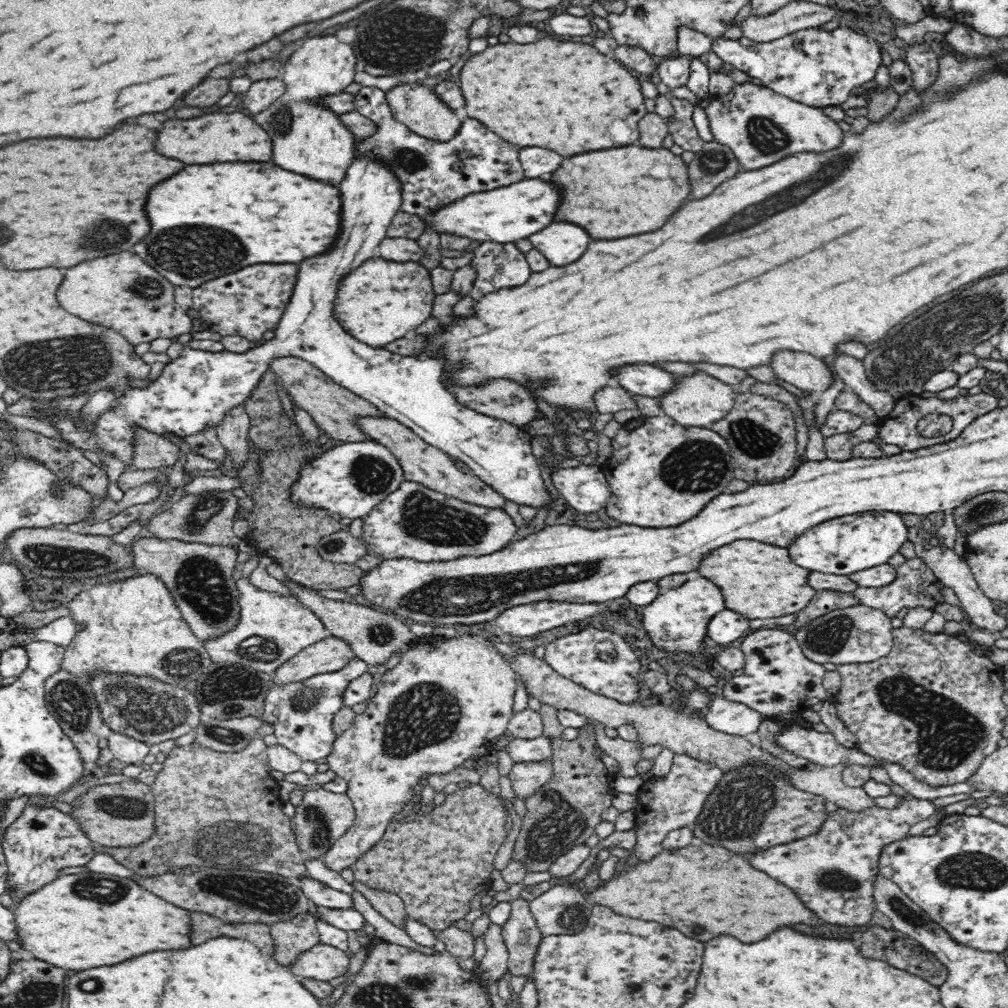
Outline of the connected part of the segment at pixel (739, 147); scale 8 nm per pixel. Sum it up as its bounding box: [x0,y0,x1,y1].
[705,84,844,171]

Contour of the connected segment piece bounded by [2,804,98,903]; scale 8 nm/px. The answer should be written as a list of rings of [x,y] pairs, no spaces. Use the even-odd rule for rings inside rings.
[[[27,804],[24,812],[5,831],[3,853],[9,877],[8,888],[18,889],[11,893],[17,903],[30,892],[50,884],[58,878],[58,871],[66,866],[82,866],[98,848],[70,819],[70,816],[52,808],[49,804]]]

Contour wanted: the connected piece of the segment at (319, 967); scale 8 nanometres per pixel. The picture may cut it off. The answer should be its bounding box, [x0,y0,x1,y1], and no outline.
[285,942,349,982]

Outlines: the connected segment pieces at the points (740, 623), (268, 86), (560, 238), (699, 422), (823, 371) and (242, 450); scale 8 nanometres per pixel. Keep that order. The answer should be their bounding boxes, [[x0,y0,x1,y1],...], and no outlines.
[[707,609,752,645],[243,76,286,116],[528,222,590,266],[657,372,736,427],[768,350,831,395],[216,407,250,467]]

